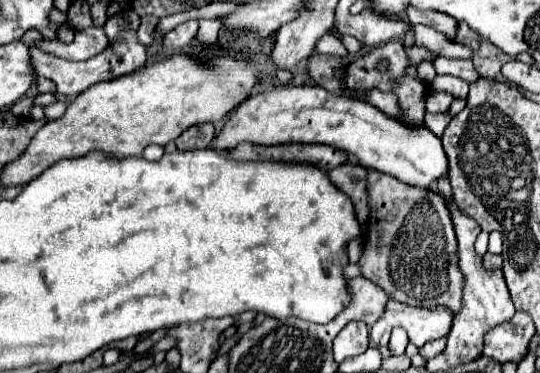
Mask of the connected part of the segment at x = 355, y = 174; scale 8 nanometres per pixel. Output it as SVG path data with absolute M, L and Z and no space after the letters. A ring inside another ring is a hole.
M343 164L327 172L333 186L337 186L341 192L345 192L355 206L355 214L359 222L365 222L369 216L369 204L367 204L367 190L365 190L365 168L363 166L351 166Z

